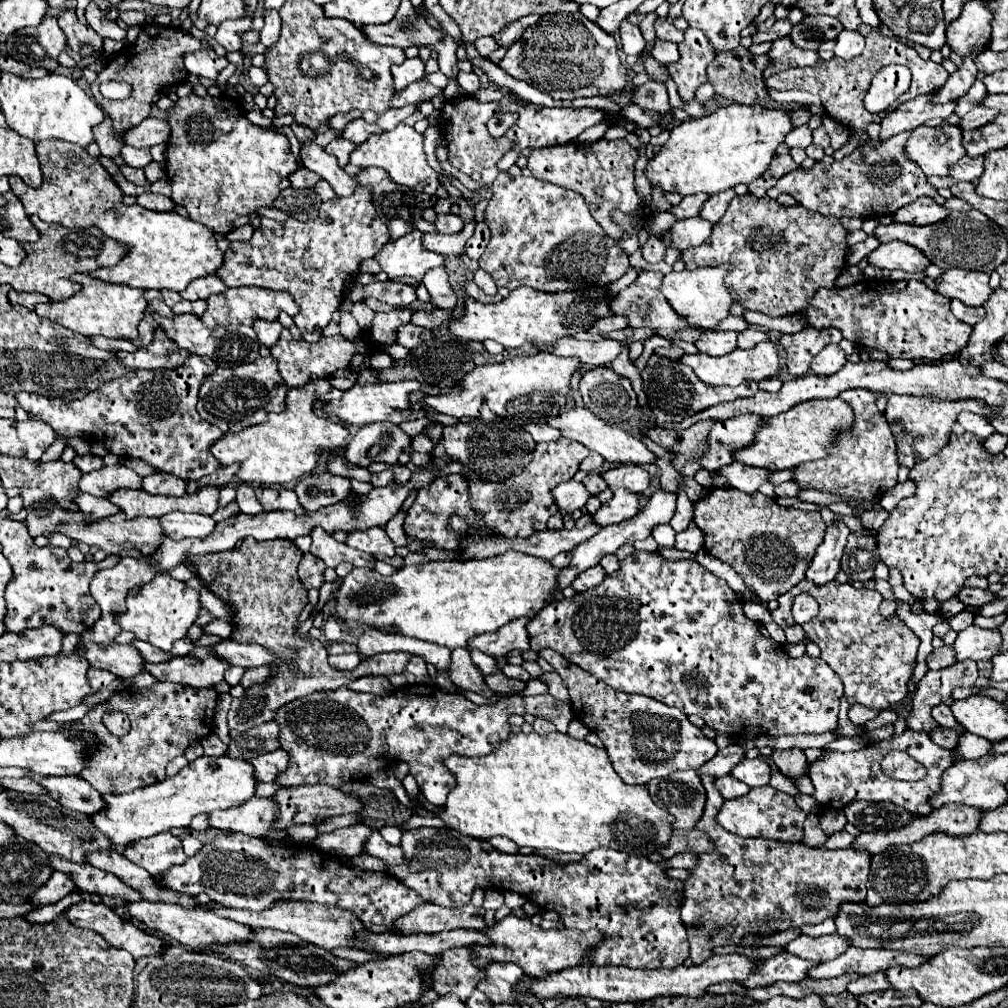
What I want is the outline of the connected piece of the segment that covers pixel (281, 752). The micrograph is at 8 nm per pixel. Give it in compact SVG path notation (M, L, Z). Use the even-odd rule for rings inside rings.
M277 749L255 757L251 765L255 767L257 781L275 781L277 775L289 767L289 753L285 753L285 749Z

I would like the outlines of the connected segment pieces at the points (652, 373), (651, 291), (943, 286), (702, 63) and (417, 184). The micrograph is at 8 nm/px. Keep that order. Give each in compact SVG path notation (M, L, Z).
M653 353L649 357L649 363L641 375L643 375L643 391L647 393L649 407L653 411L653 419L657 421L657 427L681 423L685 417L691 417L693 413L699 413L701 409L707 409L721 401L733 401L733 399L749 397L749 395L757 393L757 381L745 381L737 387L705 385L699 381L699 377L693 373L693 369L689 369L687 365L683 365L679 361L661 357L657 353Z
M643 271L627 289L623 289L613 301L611 301L611 309L617 315L625 315L629 319L629 327L637 329L637 327L647 327L657 331L657 335L675 341L675 339L683 339L689 343L695 343L699 339L699 335L703 333L701 327L689 325L689 321L685 321L679 313L673 313L673 307L669 305L669 301L665 301L665 295L661 293L661 271Z
M949 269L937 281L937 291L949 299L959 299L969 307L983 305L993 289L989 287L989 275L977 271Z
M687 29L685 41L679 43L679 53L681 53L679 63L667 65L667 71L677 83L681 99L691 101L695 89L707 81L705 69L713 61L715 51L699 29Z
M399 123L395 129L383 131L379 135L369 135L369 139L357 145L355 151L351 153L351 163L359 167L383 167L395 183L407 185L421 193L435 193L439 187L439 173L427 163L427 155L423 149L423 135L417 133L407 123Z

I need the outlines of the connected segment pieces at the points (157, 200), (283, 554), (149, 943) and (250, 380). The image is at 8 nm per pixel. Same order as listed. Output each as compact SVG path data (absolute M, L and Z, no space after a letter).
M151 191L143 193L137 197L137 205L145 207L145 209L151 209L151 211L173 211L175 209L175 203L165 197L165 195L155 195Z
M247 537L239 549L213 555L195 555L187 559L195 567L205 587L231 605L235 613L235 631L231 633L233 641L259 643L271 649L281 659L279 665L271 665L273 677L267 683L253 685L245 691L243 697L233 699L231 711L227 715L231 737L237 737L247 729L275 719L279 707L315 691L347 687L353 679L359 679L363 675L389 677L395 673L403 673L405 663L411 657L409 653L379 653L369 661L361 661L359 667L353 671L337 671L329 665L327 649L317 639L311 639L309 635L297 637L297 617L309 603L309 593L297 575L297 565L301 557L303 553L289 539L253 541L253 537Z
M81 901L77 905L71 905L65 915L69 917L69 921L75 925L75 927L81 927L81 929L91 929L95 933L99 933L109 945L117 947L117 949L125 949L129 951L135 959L141 959L141 957L151 957L151 955L157 955L165 949L165 941L161 937L155 937L155 935L149 935L145 933L143 929L135 927L133 923L121 919L111 907L103 905L103 903L93 903L93 901Z
M259 357L255 363L239 365L233 369L219 367L215 373L211 373L201 385L197 411L205 421L217 425L223 433L241 431L245 427L265 423L269 413L285 411L287 391L289 387L277 373L277 361L273 361L273 357Z

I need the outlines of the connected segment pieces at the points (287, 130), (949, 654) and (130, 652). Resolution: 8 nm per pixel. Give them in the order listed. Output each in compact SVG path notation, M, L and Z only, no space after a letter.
M270 126L269 128L275 129L286 135L286 137L289 139L291 152L293 153L293 155L295 155L295 157L297 157L297 161L299 161L299 166L303 167L303 162L301 161L301 157L299 155L300 143L298 142L291 128L286 126L280 128L275 128L273 126Z
M943 645L941 649L933 649L933 653L927 657L927 667L929 669L943 669L953 665L957 659L953 657L953 647Z
M87 645L85 659L93 667L107 669L121 679L133 679L145 671L145 659L133 645Z

